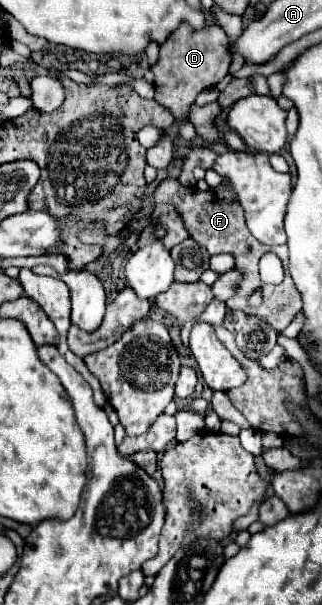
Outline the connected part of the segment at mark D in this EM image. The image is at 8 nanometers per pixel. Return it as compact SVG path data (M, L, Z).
M186 22L174 30L174 34L168 36L166 42L160 46L158 62L152 64L154 74L154 88L156 96L154 100L162 106L170 108L174 118L184 122L180 126L180 136L184 140L192 140L196 136L196 130L192 124L188 124L188 108L194 104L194 98L200 90L216 86L226 74L230 66L230 54L226 52L226 34L222 28L202 28L202 30L190 30Z

